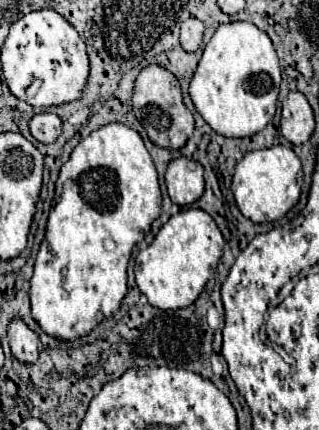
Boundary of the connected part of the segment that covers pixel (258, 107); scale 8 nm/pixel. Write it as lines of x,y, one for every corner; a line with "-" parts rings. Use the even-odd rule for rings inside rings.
235,21
219,25
205,45
199,67
191,79
189,95
207,121
223,137
249,137
267,127
277,109
281,67
269,35
253,23

